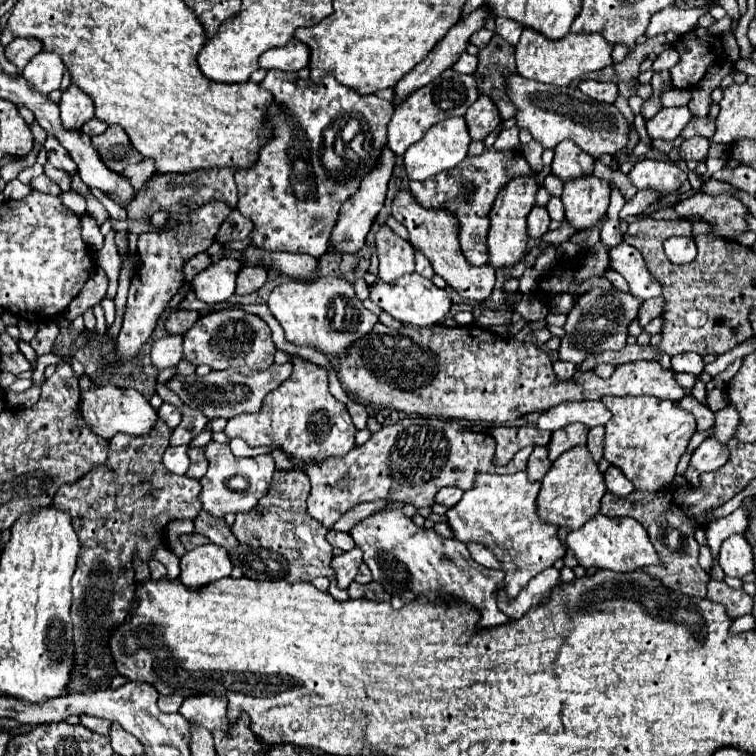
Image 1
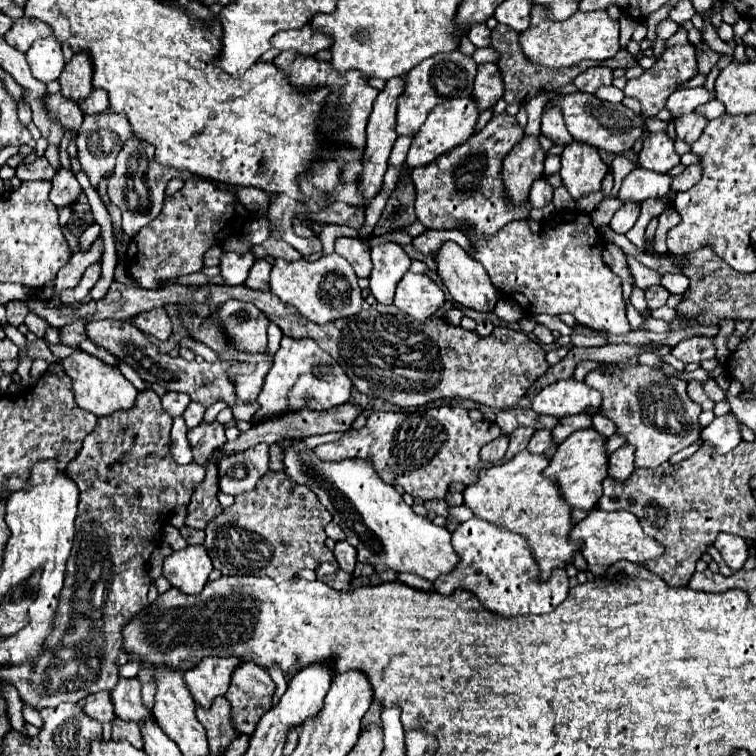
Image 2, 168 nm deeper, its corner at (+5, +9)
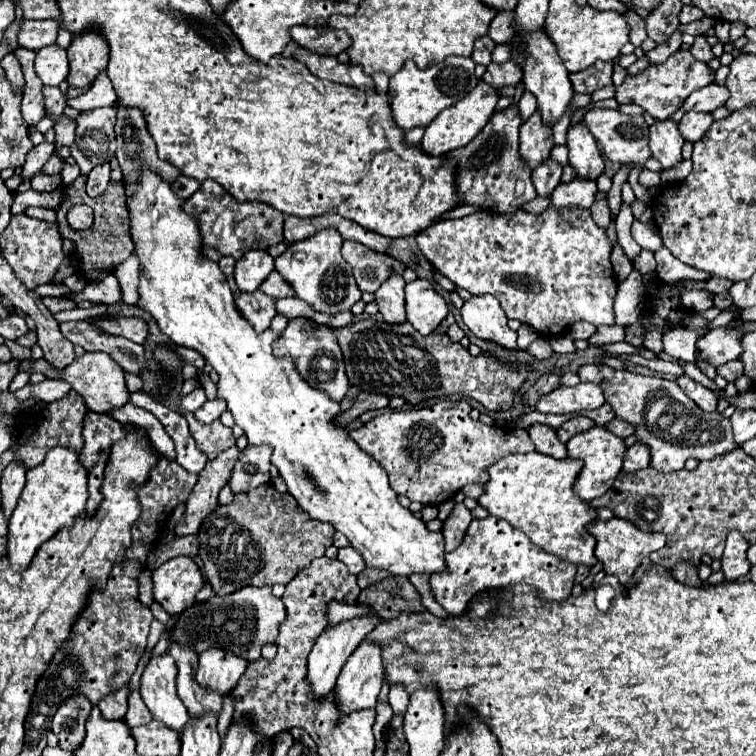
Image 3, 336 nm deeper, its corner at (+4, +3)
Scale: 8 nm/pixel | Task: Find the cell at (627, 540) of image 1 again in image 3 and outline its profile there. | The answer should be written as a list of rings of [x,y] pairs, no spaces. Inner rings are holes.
[[[613,518],[609,522],[591,522],[587,530],[595,536],[595,556],[603,562],[605,574],[613,574],[619,578],[619,582],[629,582],[633,578],[633,572],[639,568],[639,564],[655,550],[661,550],[665,546],[665,536],[661,532],[643,532],[633,522],[627,522],[623,518]]]

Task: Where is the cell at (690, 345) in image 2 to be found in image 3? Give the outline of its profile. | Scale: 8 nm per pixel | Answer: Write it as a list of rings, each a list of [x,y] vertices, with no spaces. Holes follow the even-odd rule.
[[[735,318],[727,326],[715,328],[707,334],[707,338],[699,338],[697,342],[697,360],[705,360],[713,366],[721,366],[725,362],[737,360],[743,352],[741,338],[745,320]]]

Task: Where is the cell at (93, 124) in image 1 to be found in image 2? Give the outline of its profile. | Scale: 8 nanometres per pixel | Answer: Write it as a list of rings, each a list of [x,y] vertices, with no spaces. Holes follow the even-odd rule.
[[[92,90],[92,94],[86,100],[82,100],[82,104],[78,104],[78,106],[84,114],[100,114],[108,108],[108,96],[106,96],[106,92]]]

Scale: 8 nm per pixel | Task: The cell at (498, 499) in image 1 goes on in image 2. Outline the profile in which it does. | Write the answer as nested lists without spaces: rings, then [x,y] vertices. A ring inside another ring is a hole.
[[[526,450],[500,466],[484,468],[480,472],[478,482],[466,486],[464,490],[464,506],[468,506],[476,518],[520,534],[528,542],[530,550],[534,552],[534,560],[540,568],[540,580],[546,580],[552,568],[570,562],[572,552],[580,548],[580,544],[568,542],[568,532],[572,528],[572,508],[562,500],[558,486],[542,476],[542,470],[546,466],[548,458],[530,454]]]

